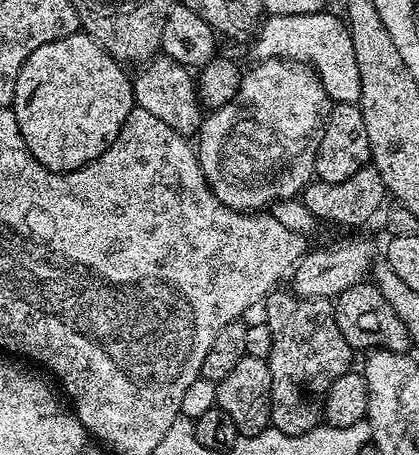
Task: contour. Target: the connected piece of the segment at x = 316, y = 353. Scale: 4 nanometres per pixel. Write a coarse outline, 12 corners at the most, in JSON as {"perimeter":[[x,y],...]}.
{"perimeter":[[265,297],[272,427],[302,436],[355,356],[333,300]]}

